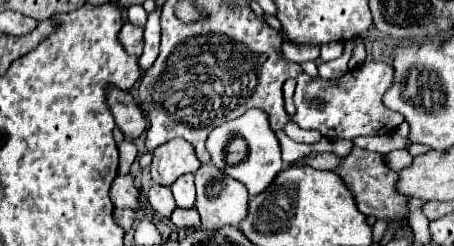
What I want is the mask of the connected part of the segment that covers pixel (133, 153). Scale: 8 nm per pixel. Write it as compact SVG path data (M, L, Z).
M124 139L121 145L118 145L119 151L119 175L129 175L129 169L131 169L131 163L135 161L137 157L137 147L131 143L131 141Z

